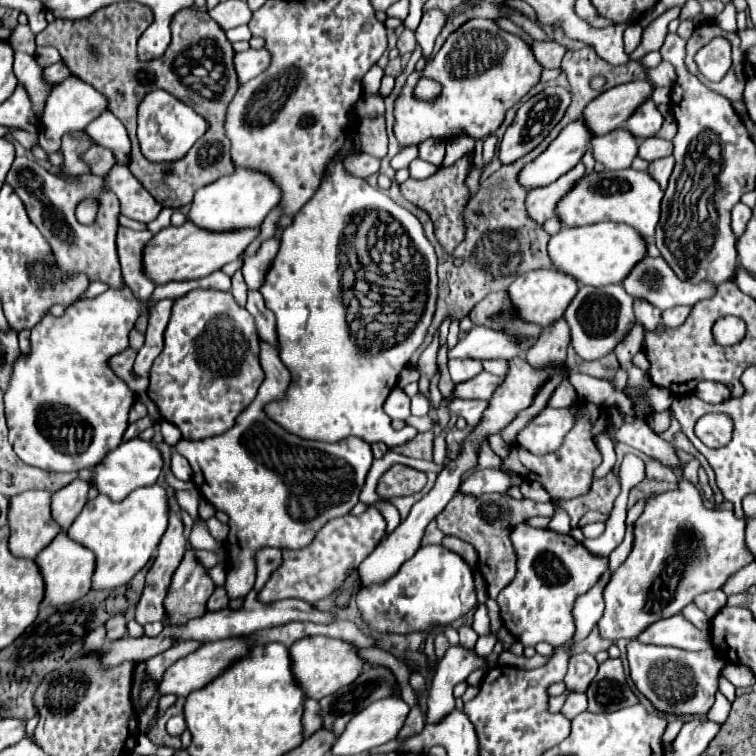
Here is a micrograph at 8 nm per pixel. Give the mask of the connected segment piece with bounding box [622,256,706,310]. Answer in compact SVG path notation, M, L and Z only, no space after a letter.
M644 256L634 266L634 270L622 280L622 286L632 298L642 298L660 310L668 310L674 306L694 306L698 300L704 300L704 296L706 296L704 286L694 286L690 282L682 282L662 256L656 256L656 258Z

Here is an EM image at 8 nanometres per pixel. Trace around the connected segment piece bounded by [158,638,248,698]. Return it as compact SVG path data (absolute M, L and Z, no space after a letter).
M226 638L226 640L202 644L196 652L180 658L178 662L174 662L174 664L164 672L158 690L160 690L162 696L174 694L174 696L184 698L184 696L190 694L192 690L198 690L198 688L206 686L206 682L210 682L210 678L216 678L216 676L228 666L230 660L242 658L242 654L248 654L248 648L246 648L246 644L244 644L240 638Z

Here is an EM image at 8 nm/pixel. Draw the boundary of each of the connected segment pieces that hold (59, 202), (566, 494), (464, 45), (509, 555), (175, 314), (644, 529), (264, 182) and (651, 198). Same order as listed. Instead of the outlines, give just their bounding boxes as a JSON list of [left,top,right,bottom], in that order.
[[6,158,126,290],[502,402,608,500],[394,18,542,146],[436,490,552,598],[146,290,264,440],[598,480,754,642],[188,168,280,232],[556,170,664,240]]

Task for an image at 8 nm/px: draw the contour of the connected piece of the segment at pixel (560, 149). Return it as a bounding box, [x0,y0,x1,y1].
[518,120,592,190]

